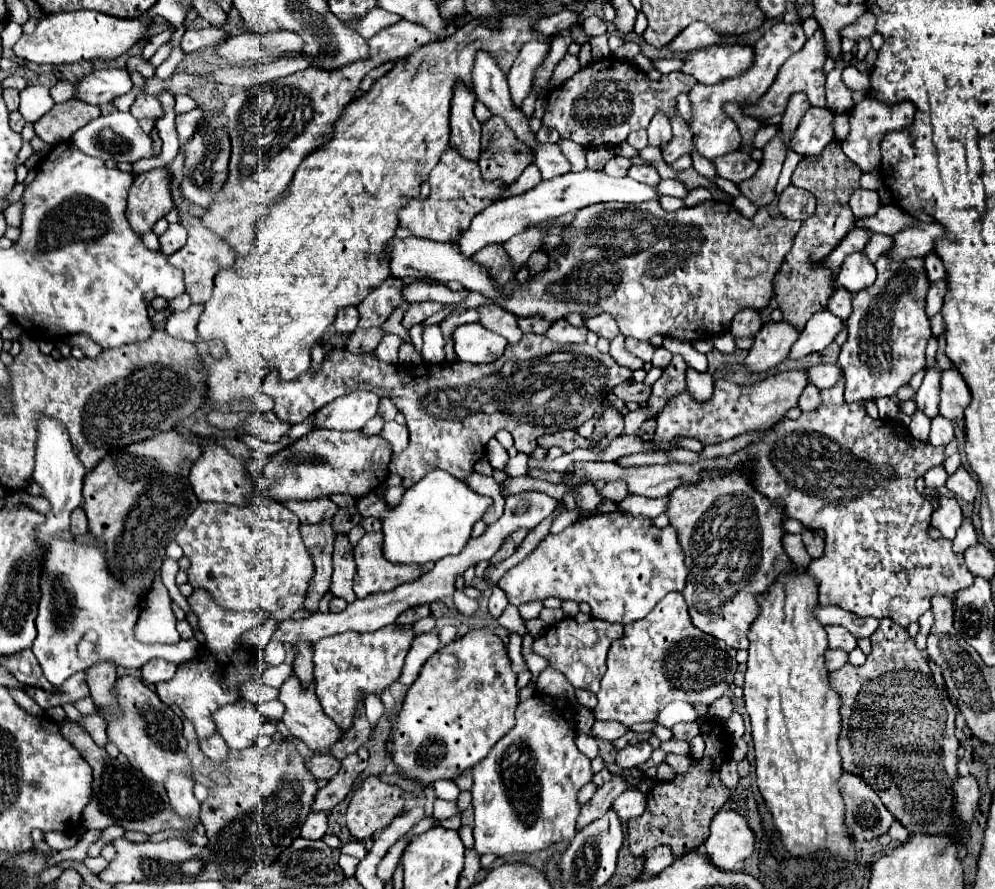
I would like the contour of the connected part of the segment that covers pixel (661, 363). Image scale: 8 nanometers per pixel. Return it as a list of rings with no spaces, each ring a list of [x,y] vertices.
[[[658,347],[658,351],[654,351],[654,357],[652,357],[652,365],[654,367],[666,367],[668,363],[670,363],[670,359],[672,359],[672,353],[670,351],[666,351],[664,347]]]

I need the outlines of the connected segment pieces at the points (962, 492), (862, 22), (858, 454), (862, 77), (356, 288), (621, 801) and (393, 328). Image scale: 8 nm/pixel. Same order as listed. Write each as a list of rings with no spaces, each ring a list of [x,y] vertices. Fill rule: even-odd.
[[[960,467],[954,475],[948,477],[946,487],[948,487],[950,491],[954,491],[956,497],[960,497],[960,499],[964,499],[964,501],[968,501],[968,503],[974,503],[974,497],[976,497],[976,493],[978,493],[976,481],[972,479],[972,475],[970,475],[964,467]]]
[[[864,13],[860,19],[856,19],[854,23],[850,23],[850,25],[846,25],[846,27],[842,27],[838,33],[840,33],[840,37],[854,37],[855,40],[859,40],[861,38],[867,38],[874,34],[874,15],[872,13]]]
[[[838,381],[834,387],[830,389],[822,389],[822,401],[820,405],[814,409],[814,411],[806,411],[802,413],[798,419],[790,421],[790,419],[782,419],[782,423],[776,423],[774,429],[768,433],[768,435],[762,435],[756,439],[756,443],[752,441],[748,447],[728,455],[728,457],[716,457],[716,459],[704,459],[704,461],[698,461],[698,463],[676,463],[676,461],[668,461],[664,465],[652,465],[652,467],[632,467],[632,469],[624,469],[624,467],[618,467],[616,463],[576,463],[576,471],[572,477],[566,477],[566,479],[572,479],[574,485],[582,479],[582,477],[588,477],[592,483],[602,479],[602,481],[626,481],[628,483],[628,489],[630,493],[634,495],[642,495],[642,497],[668,497],[676,487],[684,485],[684,483],[698,483],[702,479],[704,473],[724,473],[724,471],[736,471],[736,469],[744,469],[748,471],[748,475],[752,477],[752,485],[756,487],[756,491],[760,491],[760,495],[764,495],[766,499],[774,501],[774,503],[780,503],[784,507],[784,513],[786,517],[792,517],[796,521],[800,521],[806,529],[824,529],[826,531],[826,543],[828,547],[824,549],[824,555],[820,559],[814,559],[810,563],[810,573],[820,581],[820,605],[838,605],[858,617],[876,617],[876,619],[884,619],[884,617],[890,617],[894,619],[894,623],[902,625],[902,627],[908,627],[912,621],[918,621],[928,609],[930,609],[930,599],[934,593],[956,593],[956,591],[962,591],[964,587],[970,587],[974,583],[974,575],[968,571],[968,567],[964,565],[964,555],[954,555],[952,551],[952,541],[940,538],[938,540],[930,539],[928,535],[928,529],[930,529],[930,515],[934,511],[932,503],[926,501],[918,491],[916,491],[916,479],[922,477],[930,467],[934,465],[942,465],[944,461],[944,447],[932,447],[928,441],[918,441],[910,435],[910,431],[898,423],[898,421],[882,421],[882,419],[872,419],[868,413],[866,413],[866,407],[862,401],[858,403],[846,403],[844,401],[844,381]]]
[[[854,65],[845,68],[842,72],[842,78],[844,84],[851,91],[861,91],[866,93],[868,88],[868,93],[870,91],[870,76],[869,74],[863,74],[857,70]]]
[[[532,7],[530,13],[524,15],[500,15],[498,17],[498,27],[492,29],[492,27],[486,27],[480,19],[470,19],[466,21],[462,27],[458,27],[452,35],[448,35],[446,39],[442,41],[434,41],[434,43],[428,43],[424,47],[418,47],[416,51],[412,51],[412,55],[406,55],[402,61],[396,61],[396,65],[388,71],[388,75],[380,77],[374,87],[354,99],[344,115],[340,115],[340,119],[336,121],[336,135],[332,141],[328,141],[324,147],[316,149],[314,153],[310,153],[302,163],[300,167],[296,169],[296,175],[292,177],[292,185],[288,185],[288,191],[284,193],[282,199],[278,199],[266,215],[262,215],[256,223],[256,251],[252,251],[248,257],[242,257],[242,259],[236,259],[234,267],[228,271],[220,271],[214,279],[214,295],[212,299],[206,303],[204,307],[204,313],[200,317],[200,323],[198,323],[198,335],[202,337],[202,341],[208,341],[208,339],[220,339],[226,347],[226,355],[224,359],[220,361],[210,361],[210,357],[206,355],[206,345],[200,343],[200,369],[204,371],[206,375],[206,385],[208,385],[208,403],[218,403],[218,411],[232,411],[230,407],[230,399],[240,399],[240,401],[250,401],[258,391],[260,391],[260,383],[262,379],[266,377],[268,371],[264,369],[258,369],[258,363],[260,359],[272,363],[278,367],[278,373],[280,373],[280,379],[296,379],[298,375],[302,375],[308,367],[310,367],[310,349],[320,341],[320,337],[324,335],[326,327],[330,323],[334,323],[334,317],[336,317],[336,311],[342,309],[342,307],[350,307],[350,305],[358,305],[372,289],[376,289],[384,279],[390,277],[390,255],[388,255],[388,245],[390,241],[394,239],[394,233],[398,229],[398,211],[406,205],[406,199],[416,199],[420,197],[420,189],[422,189],[422,183],[428,179],[428,173],[432,171],[432,167],[438,163],[440,155],[446,151],[448,147],[448,137],[450,137],[450,99],[452,99],[452,93],[454,93],[454,83],[456,81],[462,81],[472,93],[474,93],[474,87],[472,87],[472,63],[476,61],[476,51],[488,51],[490,55],[496,55],[500,59],[500,67],[504,67],[504,73],[510,71],[520,47],[532,39],[540,39],[540,41],[550,41],[550,37],[542,35],[540,31],[534,29],[534,23],[542,17],[542,7]]]
[[[628,789],[622,795],[618,795],[612,803],[612,809],[616,811],[616,815],[620,815],[620,821],[626,823],[628,819],[640,817],[646,809],[646,795],[638,789]]]
[[[402,303],[400,307],[396,307],[396,311],[392,311],[392,315],[390,315],[390,317],[386,319],[386,323],[382,325],[382,329],[384,329],[384,333],[398,335],[402,341],[410,343],[410,335],[408,335],[408,331],[404,331],[404,327],[402,327],[402,323],[400,323],[406,309],[408,309],[408,303]]]

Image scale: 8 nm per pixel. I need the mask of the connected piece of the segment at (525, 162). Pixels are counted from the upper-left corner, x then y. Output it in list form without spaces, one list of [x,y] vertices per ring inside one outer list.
[[[492,117],[482,125],[482,159],[478,165],[482,179],[512,185],[530,165],[530,149],[508,131],[504,119]]]

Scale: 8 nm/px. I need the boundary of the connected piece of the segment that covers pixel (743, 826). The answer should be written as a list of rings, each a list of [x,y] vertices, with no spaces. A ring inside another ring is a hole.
[[[718,811],[710,823],[710,837],[704,843],[706,857],[722,871],[734,871],[754,851],[754,833],[736,811]]]

